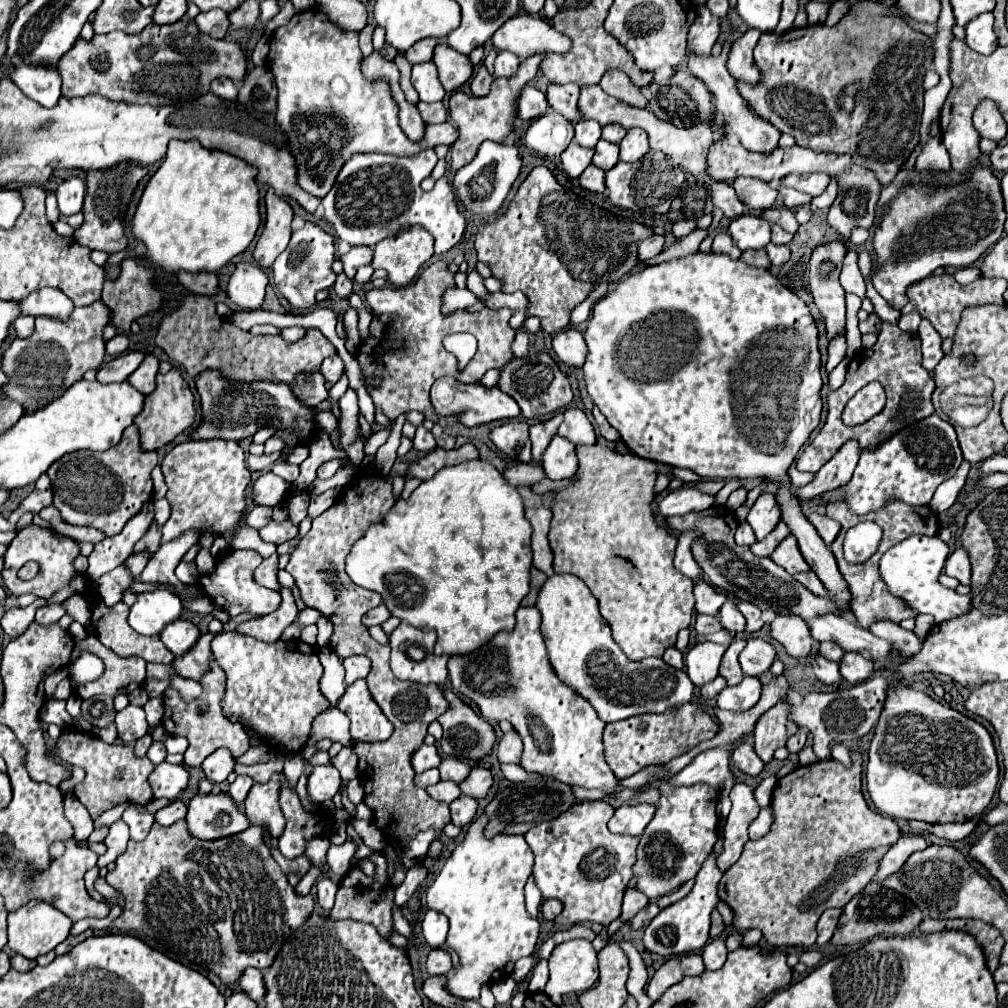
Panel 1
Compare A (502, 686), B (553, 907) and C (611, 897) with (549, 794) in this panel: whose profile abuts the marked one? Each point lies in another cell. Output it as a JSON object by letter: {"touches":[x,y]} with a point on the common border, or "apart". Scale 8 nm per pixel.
{"A":{"touches":[559,781]},"B":"apart","C":{"touches":[551,819]}}

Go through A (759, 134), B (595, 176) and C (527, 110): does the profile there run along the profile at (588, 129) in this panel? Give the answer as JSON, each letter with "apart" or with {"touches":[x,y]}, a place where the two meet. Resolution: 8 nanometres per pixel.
{"A":"apart","B":"apart","C":"apart"}

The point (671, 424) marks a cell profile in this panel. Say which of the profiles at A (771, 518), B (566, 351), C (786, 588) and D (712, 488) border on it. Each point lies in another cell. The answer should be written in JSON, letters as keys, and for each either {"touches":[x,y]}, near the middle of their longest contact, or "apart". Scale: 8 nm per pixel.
{"A":{"touches":[778,507]},"B":{"touches":[587,349]},"C":{"touches":[836,605]},"D":{"touches":[715,479]}}

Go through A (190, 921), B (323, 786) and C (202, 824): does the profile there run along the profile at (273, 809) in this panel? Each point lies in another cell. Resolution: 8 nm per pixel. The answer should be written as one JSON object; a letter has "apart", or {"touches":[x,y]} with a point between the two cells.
{"A":{"touches":[259,826]},"B":"apart","C":{"touches":[247,817]}}

